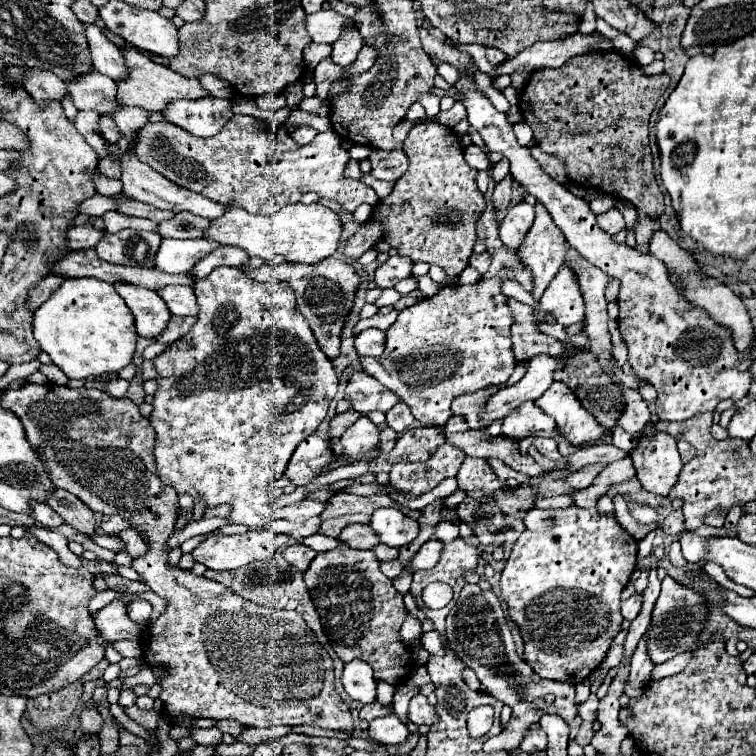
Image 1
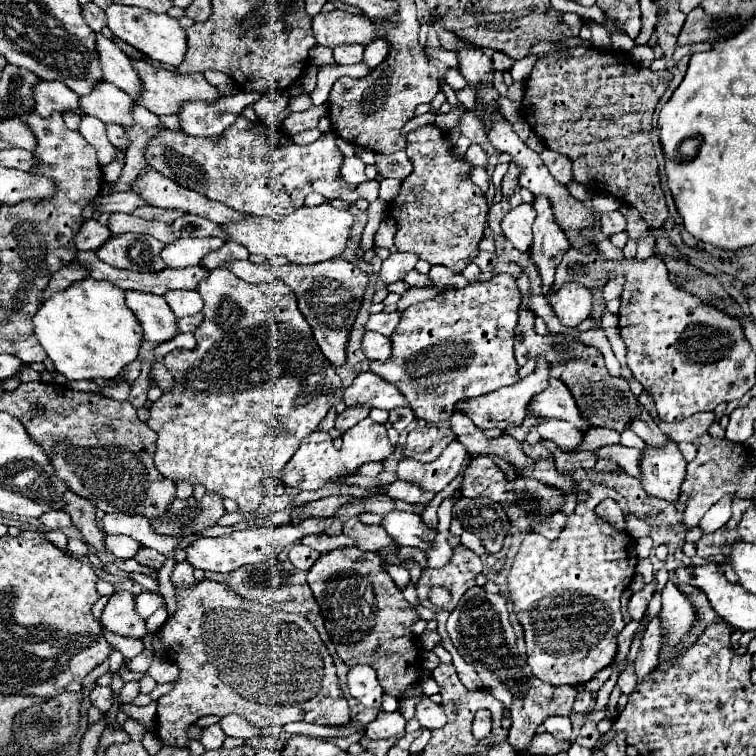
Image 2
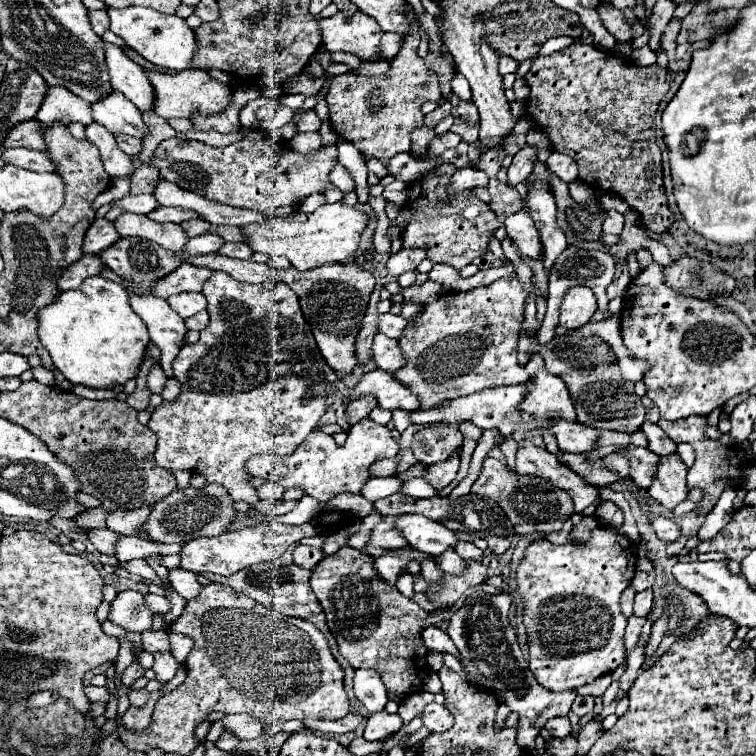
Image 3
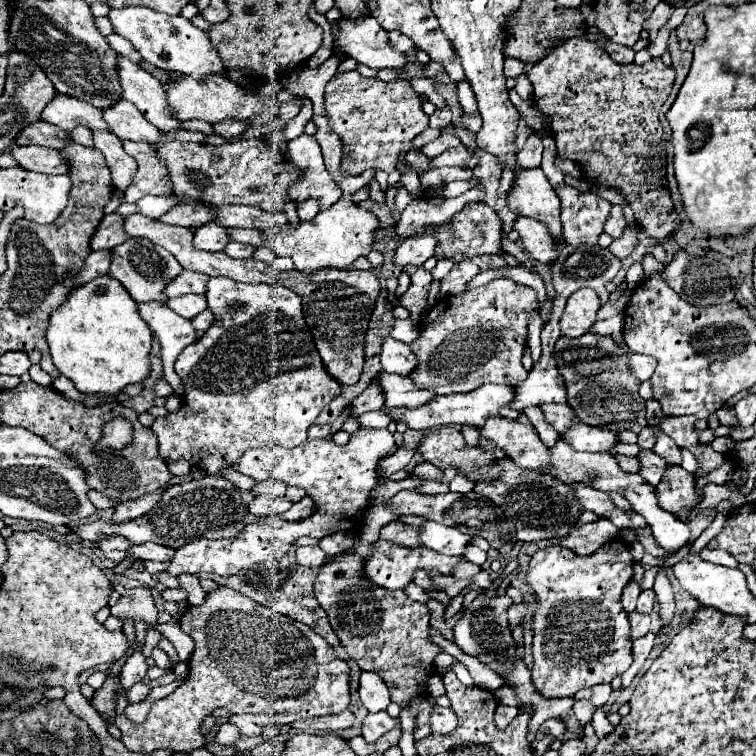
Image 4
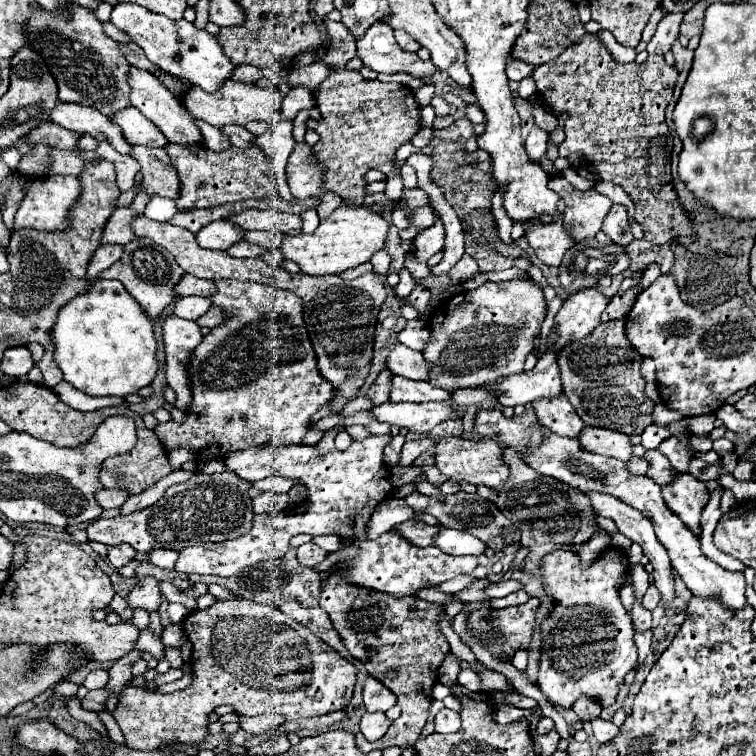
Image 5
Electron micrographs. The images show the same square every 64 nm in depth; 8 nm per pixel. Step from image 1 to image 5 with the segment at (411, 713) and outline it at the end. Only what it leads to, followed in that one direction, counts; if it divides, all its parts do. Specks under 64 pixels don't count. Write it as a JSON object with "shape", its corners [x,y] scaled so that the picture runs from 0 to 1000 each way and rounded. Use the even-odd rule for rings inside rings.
{"shape":[[[587,937],[587,939],[582,939],[582,942],[577,944],[574,958],[577,958],[577,968],[585,968],[585,971],[606,968],[608,960],[611,960],[608,944],[601,942],[601,939],[593,939],[593,937]]]}

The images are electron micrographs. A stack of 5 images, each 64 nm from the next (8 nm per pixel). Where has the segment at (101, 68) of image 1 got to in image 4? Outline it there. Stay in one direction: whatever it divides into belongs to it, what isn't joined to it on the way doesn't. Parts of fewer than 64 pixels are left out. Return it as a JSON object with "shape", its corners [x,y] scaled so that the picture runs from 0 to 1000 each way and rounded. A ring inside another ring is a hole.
{"shape":[[[156,74],[156,101],[164,116],[164,130],[175,135],[212,175],[241,172],[241,159],[225,148],[214,111],[185,85]]]}

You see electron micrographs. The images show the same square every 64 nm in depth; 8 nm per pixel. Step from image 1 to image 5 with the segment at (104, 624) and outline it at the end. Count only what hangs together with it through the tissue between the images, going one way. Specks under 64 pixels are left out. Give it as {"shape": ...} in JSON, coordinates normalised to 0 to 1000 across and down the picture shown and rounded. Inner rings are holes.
{"shape":[[[196,762],[196,765],[185,767],[167,794],[169,794],[169,799],[172,799],[175,804],[188,802],[188,804],[193,804],[196,810],[206,807],[206,804],[212,802],[212,796],[214,796],[212,767],[206,767],[204,762]]]}

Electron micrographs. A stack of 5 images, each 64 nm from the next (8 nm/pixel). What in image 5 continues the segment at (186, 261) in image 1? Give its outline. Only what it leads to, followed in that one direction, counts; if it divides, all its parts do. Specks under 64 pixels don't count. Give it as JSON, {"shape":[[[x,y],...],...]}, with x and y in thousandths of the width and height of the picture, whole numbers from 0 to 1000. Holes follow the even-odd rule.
{"shape":[[[286,291],[270,299],[259,312],[262,323],[275,331],[302,331],[307,323],[315,323],[323,315],[323,302],[307,291]]]}

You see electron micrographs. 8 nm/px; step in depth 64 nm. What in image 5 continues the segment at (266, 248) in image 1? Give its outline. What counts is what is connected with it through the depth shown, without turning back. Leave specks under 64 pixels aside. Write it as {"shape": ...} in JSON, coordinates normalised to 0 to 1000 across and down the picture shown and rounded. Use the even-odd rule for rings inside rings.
{"shape":[[[450,272],[439,280],[439,286],[423,294],[415,310],[394,310],[376,315],[376,339],[392,347],[402,362],[429,365],[429,362],[450,362],[455,357],[471,354],[481,347],[489,347],[495,333],[511,325],[516,296],[503,286],[484,275]]]}

